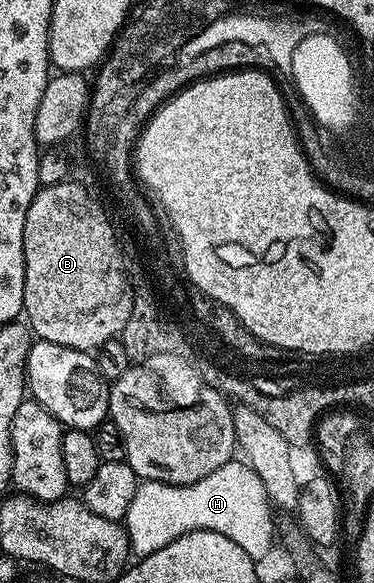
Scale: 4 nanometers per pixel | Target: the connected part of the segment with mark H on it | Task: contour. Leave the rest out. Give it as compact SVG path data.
M232 459L228 463L224 463L224 467L216 467L216 471L187 485L142 481L132 499L132 507L128 507L128 515L124 522L133 556L138 559L147 557L160 551L160 547L168 547L168 543L172 543L172 539L180 539L180 535L188 535L192 531L201 529L228 535L228 539L232 539L232 543L244 547L244 551L248 551L248 555L252 558L260 557L274 547L276 545L274 517L270 514L272 504L266 496L264 484L248 464L239 461Z

